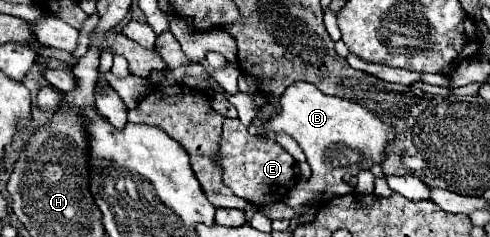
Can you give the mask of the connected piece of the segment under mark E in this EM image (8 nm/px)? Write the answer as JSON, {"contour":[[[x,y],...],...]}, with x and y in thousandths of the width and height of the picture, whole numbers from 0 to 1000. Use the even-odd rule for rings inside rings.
{"contour":[[[459,502],[439,688],[455,713],[455,781],[524,882],[578,848],[590,797],[606,772],[602,671],[569,620],[557,578],[516,578],[488,502]]]}

